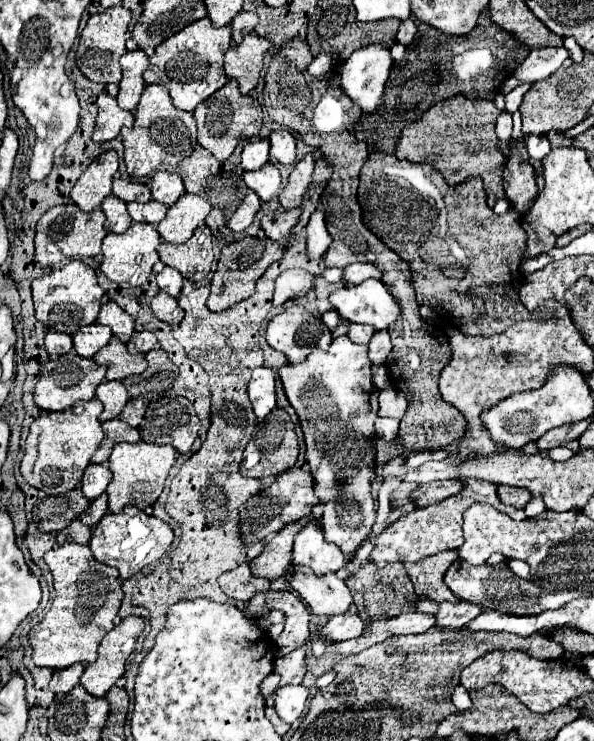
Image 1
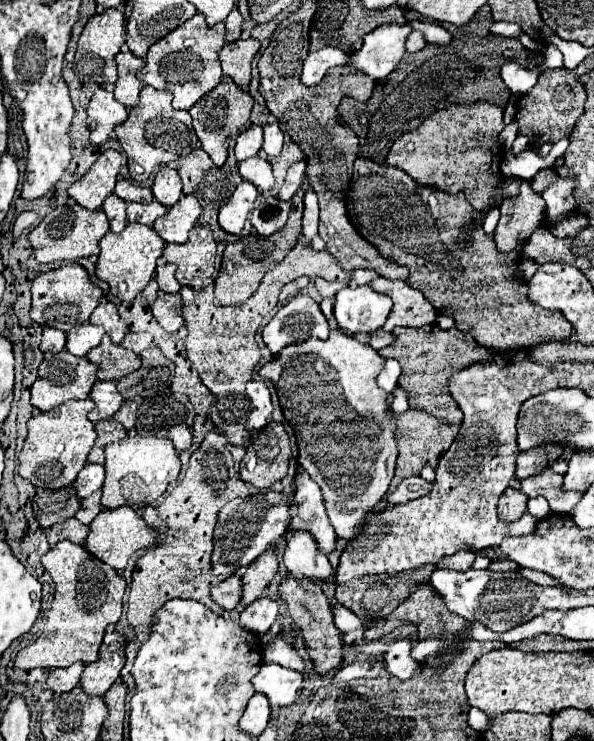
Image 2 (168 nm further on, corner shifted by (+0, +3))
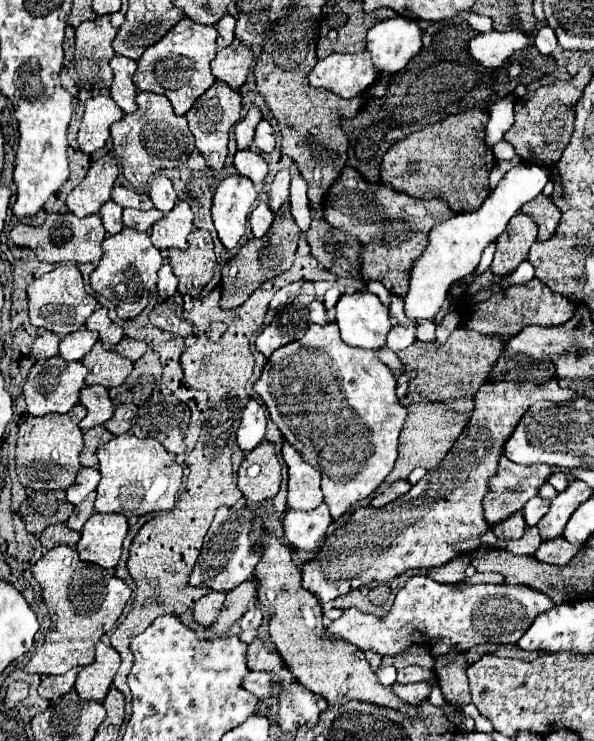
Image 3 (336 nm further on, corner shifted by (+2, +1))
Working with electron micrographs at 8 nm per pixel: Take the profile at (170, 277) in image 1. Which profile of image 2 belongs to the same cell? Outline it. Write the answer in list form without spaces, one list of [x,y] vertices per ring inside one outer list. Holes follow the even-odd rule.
[[[171,263],[159,265],[155,279],[163,293],[179,293],[179,289],[181,289],[179,281],[175,279],[175,265],[171,265]]]

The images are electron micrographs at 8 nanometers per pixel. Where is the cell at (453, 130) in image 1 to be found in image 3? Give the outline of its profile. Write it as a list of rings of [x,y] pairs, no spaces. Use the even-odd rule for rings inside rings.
[[[463,111],[447,119],[427,125],[417,133],[397,141],[381,161],[381,181],[405,191],[411,197],[433,199],[439,197],[457,213],[477,211],[481,199],[489,195],[489,173],[495,157],[485,143],[485,125],[489,115],[485,111]]]

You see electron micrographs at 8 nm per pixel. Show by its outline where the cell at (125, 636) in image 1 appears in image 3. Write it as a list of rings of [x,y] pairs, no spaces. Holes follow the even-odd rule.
[[[99,641],[95,651],[97,651],[95,663],[83,667],[79,671],[77,683],[75,683],[79,697],[85,697],[85,701],[91,701],[91,699],[103,701],[113,683],[113,677],[121,665],[121,657],[111,645],[105,645],[103,641]]]

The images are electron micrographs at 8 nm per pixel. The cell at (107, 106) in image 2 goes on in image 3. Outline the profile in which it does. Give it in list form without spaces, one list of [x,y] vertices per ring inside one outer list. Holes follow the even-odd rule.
[[[97,95],[97,97],[87,99],[85,115],[79,127],[79,135],[77,135],[79,149],[89,155],[105,147],[109,139],[111,123],[119,121],[121,117],[123,117],[121,107],[109,95]]]

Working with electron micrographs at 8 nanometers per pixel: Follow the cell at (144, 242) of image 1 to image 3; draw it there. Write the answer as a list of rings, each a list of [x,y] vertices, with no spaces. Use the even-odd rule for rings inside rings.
[[[123,227],[117,235],[107,235],[101,243],[103,257],[97,269],[91,273],[91,289],[109,299],[121,319],[133,319],[147,307],[147,297],[151,287],[157,283],[157,271],[163,265],[161,253],[153,247],[149,233],[139,233],[137,229]]]

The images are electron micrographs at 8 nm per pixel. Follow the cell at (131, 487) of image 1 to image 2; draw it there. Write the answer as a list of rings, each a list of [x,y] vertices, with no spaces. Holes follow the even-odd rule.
[[[125,437],[105,447],[105,483],[101,487],[101,505],[105,509],[117,509],[129,505],[131,509],[143,509],[161,497],[169,483],[181,473],[177,451],[169,439],[159,437]]]

